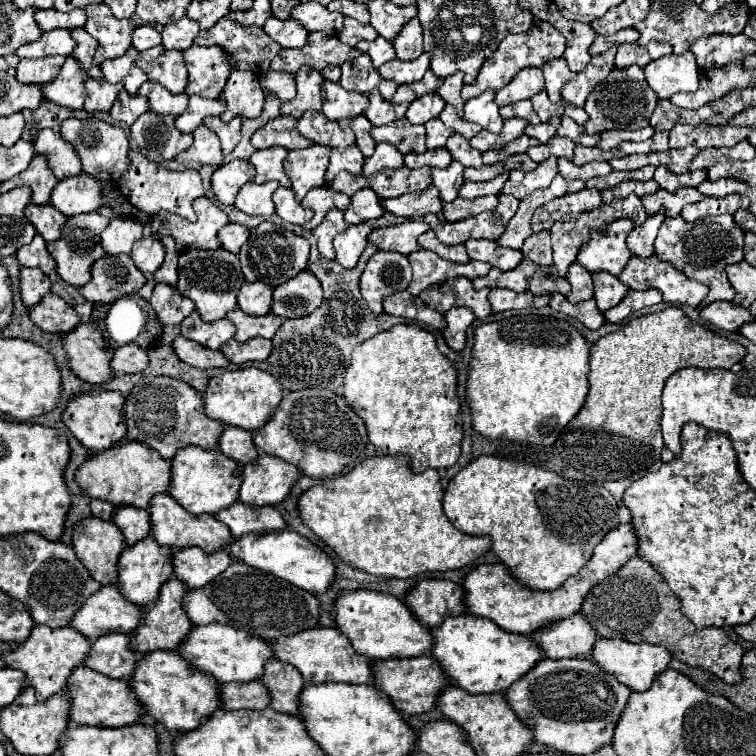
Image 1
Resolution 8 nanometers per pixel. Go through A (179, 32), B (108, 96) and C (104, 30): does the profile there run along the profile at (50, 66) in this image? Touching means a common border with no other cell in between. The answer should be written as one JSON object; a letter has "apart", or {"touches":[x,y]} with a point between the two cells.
{"A":"apart","B":"apart","C":"apart"}

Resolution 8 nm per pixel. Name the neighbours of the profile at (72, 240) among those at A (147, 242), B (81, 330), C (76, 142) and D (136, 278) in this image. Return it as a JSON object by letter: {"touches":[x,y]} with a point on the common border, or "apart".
{"A":"apart","B":"apart","C":"apart","D":{"touches":[90,270]}}

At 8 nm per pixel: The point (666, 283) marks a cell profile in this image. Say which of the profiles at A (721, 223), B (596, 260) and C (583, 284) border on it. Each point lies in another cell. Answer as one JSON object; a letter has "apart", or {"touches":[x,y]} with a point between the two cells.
{"A":{"touches":[686,276]},"B":{"touches":[625,265]},"C":"apart"}

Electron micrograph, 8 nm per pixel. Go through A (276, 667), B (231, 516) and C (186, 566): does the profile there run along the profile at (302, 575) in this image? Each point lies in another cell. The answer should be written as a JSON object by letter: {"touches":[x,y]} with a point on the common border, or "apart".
{"A":"apart","B":{"touches":[260,533]},"C":{"touches":[229,555]}}

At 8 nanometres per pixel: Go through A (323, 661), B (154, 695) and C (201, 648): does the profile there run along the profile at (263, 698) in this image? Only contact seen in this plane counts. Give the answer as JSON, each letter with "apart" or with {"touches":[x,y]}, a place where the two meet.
{"A":"apart","B":{"touches":[219,696]},"C":{"touches":[239,682]}}

